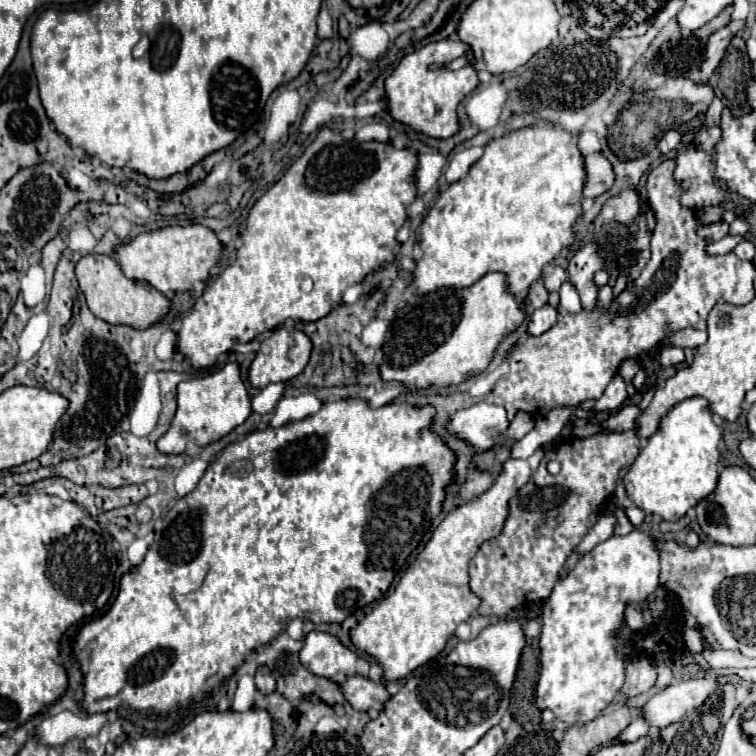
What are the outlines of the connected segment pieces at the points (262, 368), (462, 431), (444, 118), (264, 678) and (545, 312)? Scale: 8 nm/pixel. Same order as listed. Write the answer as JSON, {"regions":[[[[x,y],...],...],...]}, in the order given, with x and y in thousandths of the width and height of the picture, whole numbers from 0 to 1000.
{"regions":[[[[378,433],[362,435],[354,448],[347,451],[347,462],[339,467],[328,501],[333,512],[352,512],[354,507],[384,504],[397,496],[407,483],[413,451],[399,438],[384,440]]],[[[635,530],[619,541],[606,544],[595,554],[593,565],[606,578],[619,583],[627,594],[640,597],[653,591],[661,575],[669,575],[675,565],[675,554],[667,538],[653,536],[648,530]]],[[[603,49],[566,57],[558,65],[534,73],[529,86],[511,104],[511,139],[519,155],[569,181],[593,184],[603,179],[608,173],[603,144],[614,134],[614,128],[619,128],[632,115],[632,94],[627,91],[627,86],[616,86],[606,94],[595,94],[590,89],[574,91],[574,86],[593,86],[606,75],[627,78],[622,70],[622,60]]],[[[341,882],[339,893],[336,893],[336,901],[339,901],[341,914],[349,917],[349,919],[354,919],[354,917],[360,917],[365,911],[365,901],[362,901],[362,896],[360,896],[354,882]]],[[[720,403],[720,406],[709,409],[701,417],[701,425],[698,425],[698,440],[701,443],[722,440],[735,427],[735,419],[738,419],[738,411],[733,406],[728,406],[728,403]]]]}

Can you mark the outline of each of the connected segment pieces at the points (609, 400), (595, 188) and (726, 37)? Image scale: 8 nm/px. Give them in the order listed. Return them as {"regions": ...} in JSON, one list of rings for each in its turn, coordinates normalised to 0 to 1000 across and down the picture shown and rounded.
{"regions":[[[[815,496],[815,504],[804,509],[799,522],[788,530],[788,544],[817,544],[828,530],[828,509],[820,496]]],[[[775,205],[775,247],[772,261],[791,261],[802,255],[815,239],[810,216],[796,205]]],[[[979,25],[979,28],[966,28],[960,36],[955,36],[947,44],[939,46],[939,54],[937,54],[937,62],[934,62],[934,81],[926,89],[929,107],[937,107],[937,102],[944,97],[944,91],[955,81],[966,54],[971,49],[976,49],[976,44],[984,41],[984,38],[987,38],[987,25]]]]}

